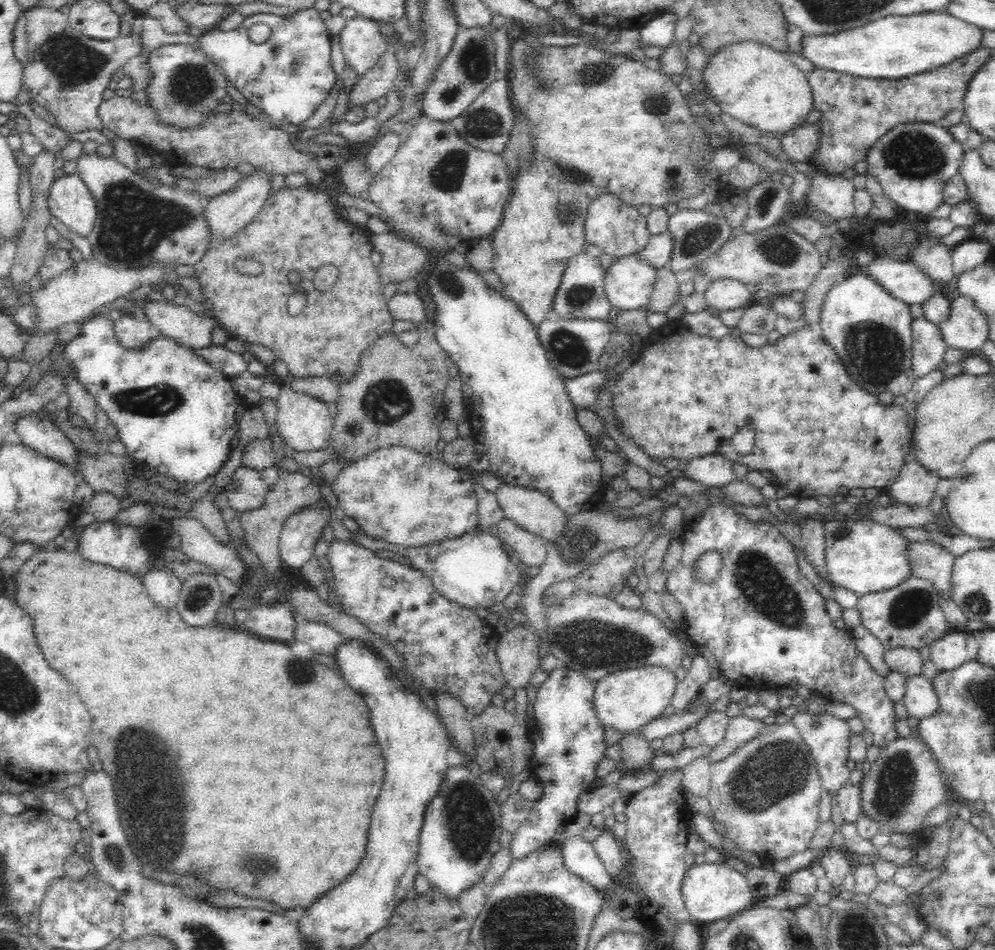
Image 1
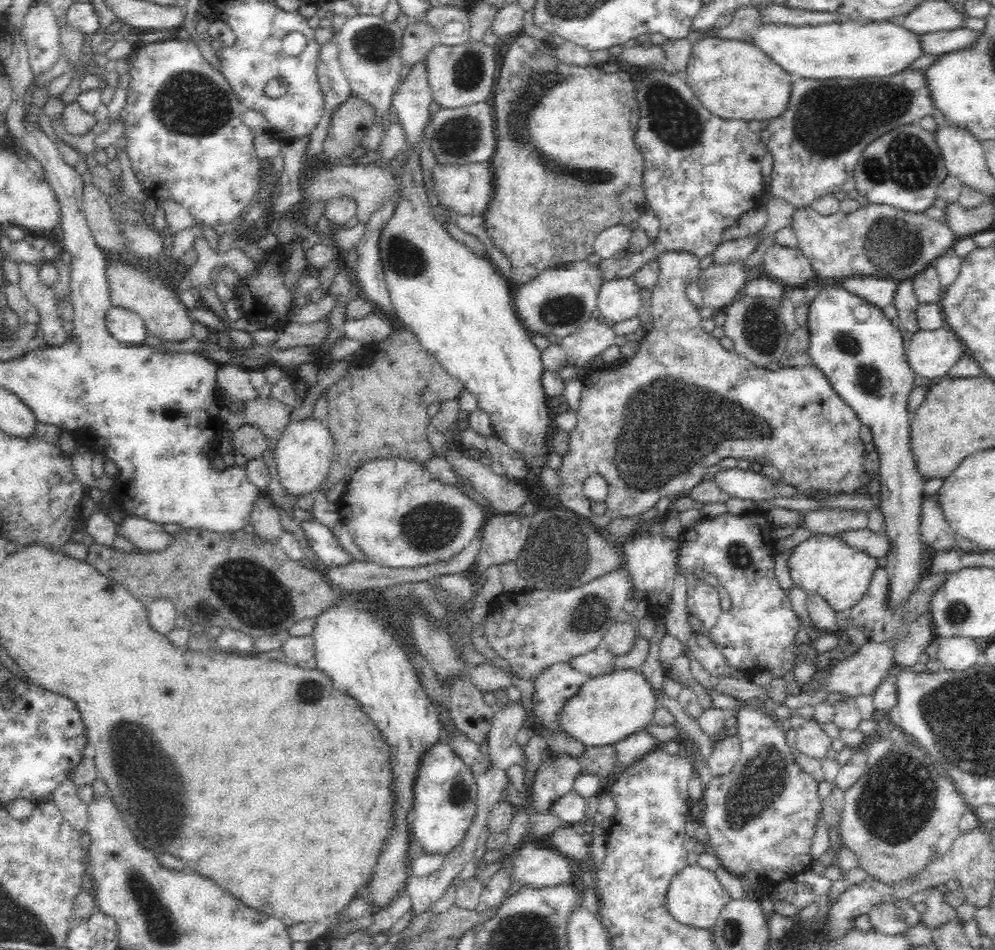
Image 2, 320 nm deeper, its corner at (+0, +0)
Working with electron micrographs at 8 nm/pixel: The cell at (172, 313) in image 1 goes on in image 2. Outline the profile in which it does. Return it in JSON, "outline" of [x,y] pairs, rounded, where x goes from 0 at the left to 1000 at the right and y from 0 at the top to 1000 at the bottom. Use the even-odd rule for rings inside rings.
{"outline":[[[111,272],[107,284],[114,322],[128,324],[141,332],[150,354],[172,360],[182,360],[195,354],[197,337],[192,333],[191,326],[183,320],[173,300],[158,289],[140,286],[133,279]]]}

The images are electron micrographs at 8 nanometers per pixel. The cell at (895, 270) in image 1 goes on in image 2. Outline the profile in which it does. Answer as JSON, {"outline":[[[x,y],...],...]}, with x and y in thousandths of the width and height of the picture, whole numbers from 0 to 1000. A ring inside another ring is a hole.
{"outline":[[[862,288],[848,293],[845,301],[876,320],[888,324],[897,318],[904,296],[898,293]]]}

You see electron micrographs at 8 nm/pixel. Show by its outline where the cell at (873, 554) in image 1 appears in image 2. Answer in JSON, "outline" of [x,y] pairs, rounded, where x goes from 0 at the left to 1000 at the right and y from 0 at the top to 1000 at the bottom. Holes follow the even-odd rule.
{"outline":[[[819,562],[800,575],[791,592],[796,613],[808,617],[812,624],[828,626],[841,645],[851,645],[870,625],[883,598],[880,588],[857,577],[841,562]]]}

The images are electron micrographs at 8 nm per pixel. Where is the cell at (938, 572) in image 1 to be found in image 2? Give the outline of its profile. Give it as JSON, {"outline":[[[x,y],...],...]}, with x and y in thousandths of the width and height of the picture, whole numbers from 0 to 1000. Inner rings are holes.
{"outline":[[[870,555],[865,558],[848,559],[841,563],[855,573],[857,577],[880,587],[890,587],[895,583],[895,572],[891,560],[888,558],[876,560]]]}

